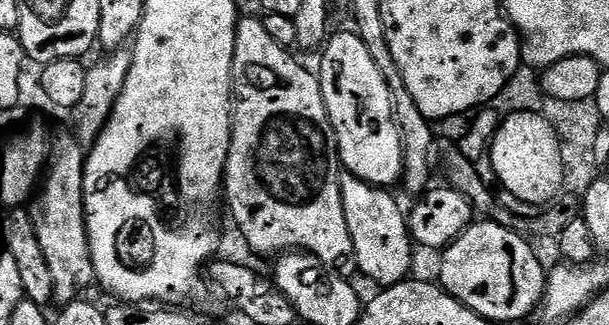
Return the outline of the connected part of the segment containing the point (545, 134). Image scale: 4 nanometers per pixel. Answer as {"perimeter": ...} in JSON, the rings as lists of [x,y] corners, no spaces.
{"perimeter":[[[523,110],[509,114],[501,121],[492,138],[490,159],[496,178],[517,198],[528,206],[540,206],[551,203],[564,190],[564,165],[560,141],[543,113],[531,114]]]}

